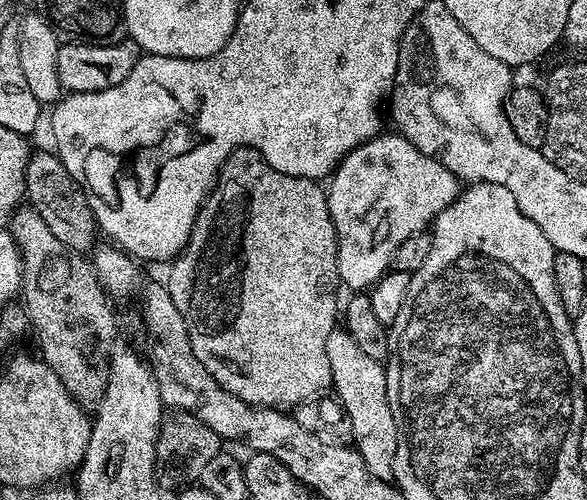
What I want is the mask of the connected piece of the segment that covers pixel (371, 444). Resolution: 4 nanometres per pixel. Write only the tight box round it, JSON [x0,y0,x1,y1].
[327,326,397,481]

